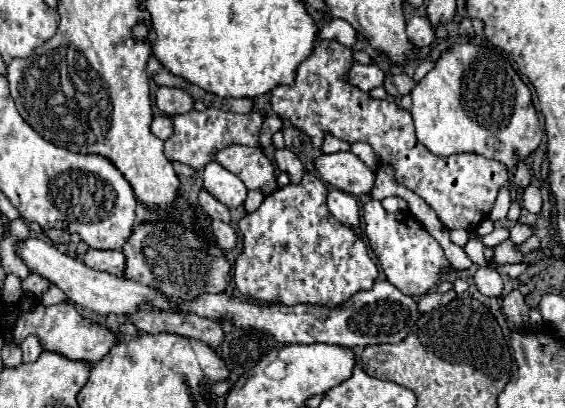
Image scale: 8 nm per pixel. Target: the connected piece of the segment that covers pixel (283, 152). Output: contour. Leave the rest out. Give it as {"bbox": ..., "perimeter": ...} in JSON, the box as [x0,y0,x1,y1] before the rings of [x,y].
{"bbox":[274,148,304,184],"perimeter":[[[278,148],[276,154],[274,154],[274,160],[276,160],[276,166],[278,170],[286,172],[292,180],[292,184],[298,184],[302,180],[302,174],[304,174],[304,166],[300,162],[300,158],[288,150],[288,148]]]}

